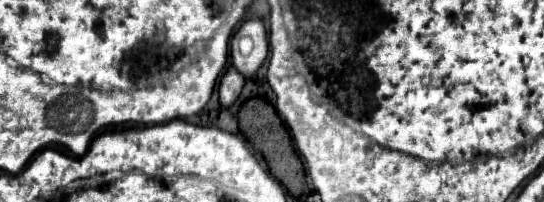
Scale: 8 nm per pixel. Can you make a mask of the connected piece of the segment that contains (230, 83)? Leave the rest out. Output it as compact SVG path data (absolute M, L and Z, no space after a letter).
M228 67L224 77L220 79L220 87L218 87L220 103L224 107L230 107L238 99L240 91L242 91L242 85L244 85L244 75L240 75L234 67Z

